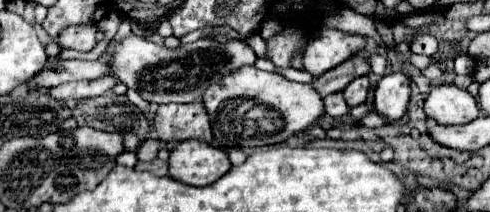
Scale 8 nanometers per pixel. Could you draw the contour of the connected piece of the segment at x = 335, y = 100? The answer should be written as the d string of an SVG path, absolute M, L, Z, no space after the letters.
M341 92L325 96L323 102L325 102L325 112L329 116L345 116L345 114L349 114L349 104L345 102L345 98L343 98Z

